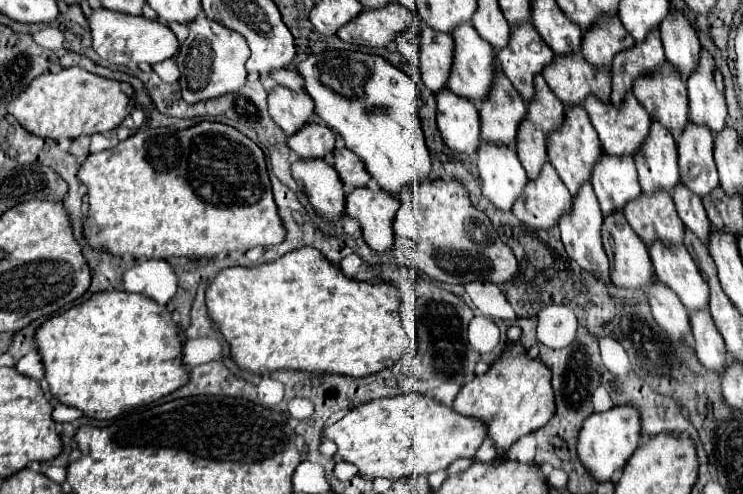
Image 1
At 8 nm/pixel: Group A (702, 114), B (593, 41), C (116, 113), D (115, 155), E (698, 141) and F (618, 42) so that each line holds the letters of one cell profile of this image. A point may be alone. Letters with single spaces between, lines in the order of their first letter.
A
B F
C
D
E

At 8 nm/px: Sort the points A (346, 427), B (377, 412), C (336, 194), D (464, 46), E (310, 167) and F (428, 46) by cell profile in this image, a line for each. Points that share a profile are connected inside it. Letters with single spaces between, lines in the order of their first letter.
A B
C E
D
F

